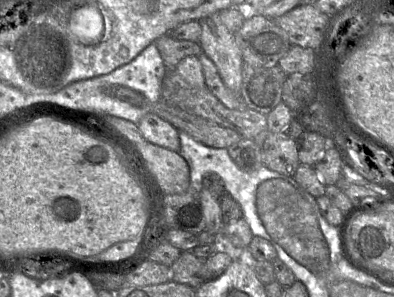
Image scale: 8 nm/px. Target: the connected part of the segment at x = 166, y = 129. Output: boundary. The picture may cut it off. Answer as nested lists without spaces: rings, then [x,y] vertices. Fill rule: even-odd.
[[[156,114],[144,115],[137,126],[146,141],[175,152],[179,151],[179,130]]]

